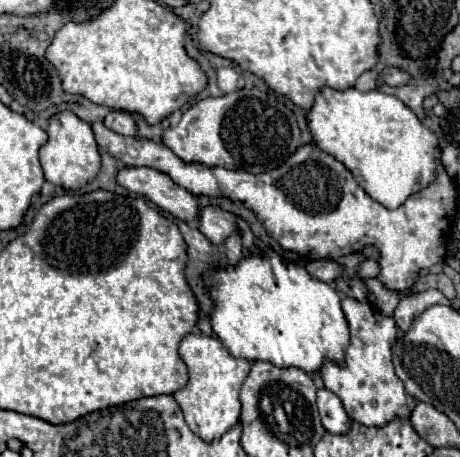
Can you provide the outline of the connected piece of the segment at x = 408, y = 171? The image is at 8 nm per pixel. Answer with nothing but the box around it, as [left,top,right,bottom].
[307,88,441,208]

